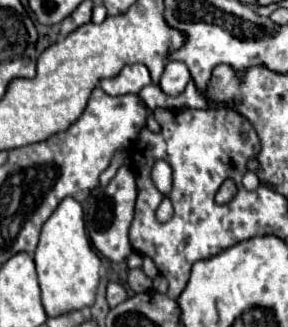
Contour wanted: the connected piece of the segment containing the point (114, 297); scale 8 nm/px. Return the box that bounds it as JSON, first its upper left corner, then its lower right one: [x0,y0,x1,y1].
[107,282,127,308]

